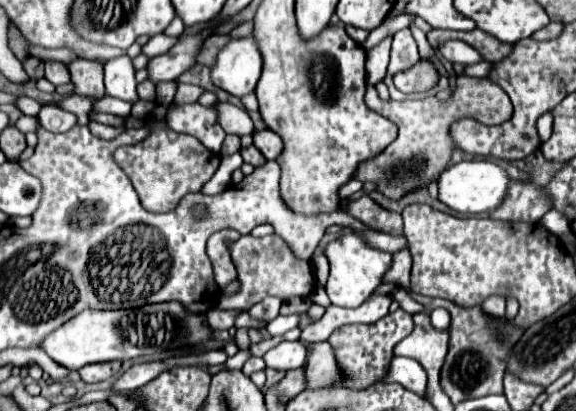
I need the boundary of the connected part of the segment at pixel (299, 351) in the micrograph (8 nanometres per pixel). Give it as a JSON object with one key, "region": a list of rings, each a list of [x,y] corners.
{"region":[[[283,341],[277,347],[269,349],[263,359],[271,369],[297,369],[305,363],[305,345],[301,341]]]}

